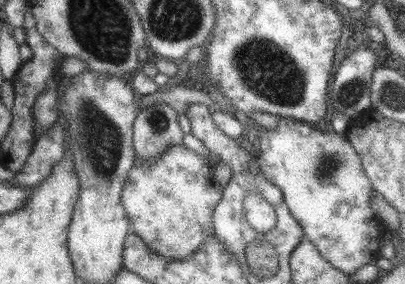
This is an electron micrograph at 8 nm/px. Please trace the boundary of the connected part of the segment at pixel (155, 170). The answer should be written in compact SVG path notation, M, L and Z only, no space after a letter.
M182 144L171 146L158 159L138 161L130 169L123 191L123 203L132 231L138 233L156 253L162 253L168 259L188 259L202 248L202 243L206 243L210 235L214 235L216 207L225 194L224 187L213 178L217 161L213 156L200 156Z

